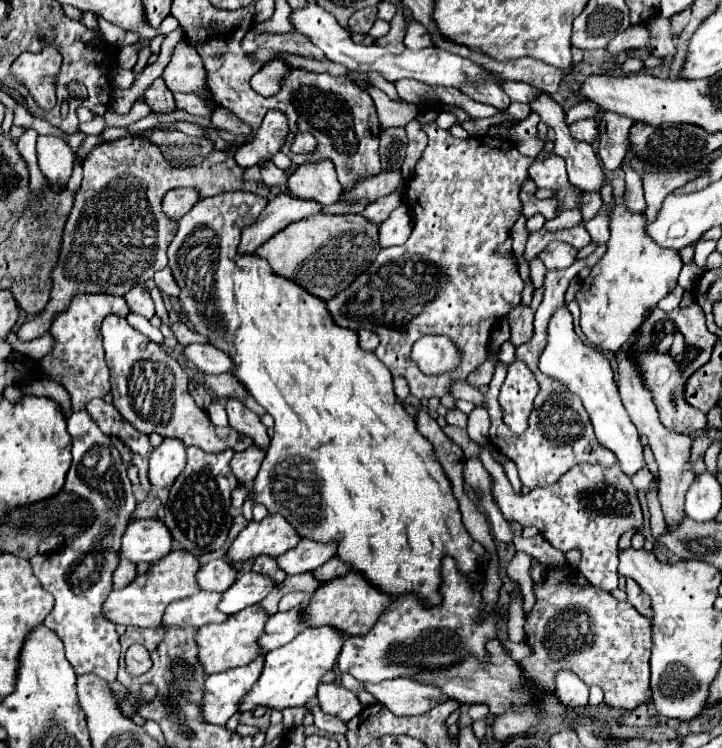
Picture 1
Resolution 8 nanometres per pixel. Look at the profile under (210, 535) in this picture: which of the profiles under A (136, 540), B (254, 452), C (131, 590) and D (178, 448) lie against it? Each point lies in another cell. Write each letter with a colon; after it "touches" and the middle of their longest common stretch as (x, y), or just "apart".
A: touches (169, 531)
B: touches (231, 470)
C: touches (189, 552)
D: touches (182, 469)

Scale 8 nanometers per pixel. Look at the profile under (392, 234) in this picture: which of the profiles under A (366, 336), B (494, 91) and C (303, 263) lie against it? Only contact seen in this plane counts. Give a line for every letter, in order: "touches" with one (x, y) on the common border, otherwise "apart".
A: apart
B: apart
C: touches (378, 237)

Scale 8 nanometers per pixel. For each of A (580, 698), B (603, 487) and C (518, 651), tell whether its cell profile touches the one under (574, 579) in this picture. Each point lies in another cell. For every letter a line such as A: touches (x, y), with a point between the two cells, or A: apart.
A: touches (569, 670)
B: touches (590, 582)
C: touches (532, 650)

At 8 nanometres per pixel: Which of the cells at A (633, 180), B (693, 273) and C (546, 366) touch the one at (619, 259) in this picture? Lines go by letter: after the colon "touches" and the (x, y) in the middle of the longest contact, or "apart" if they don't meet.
A: touches (630, 210)
B: touches (679, 273)
C: touches (594, 346)

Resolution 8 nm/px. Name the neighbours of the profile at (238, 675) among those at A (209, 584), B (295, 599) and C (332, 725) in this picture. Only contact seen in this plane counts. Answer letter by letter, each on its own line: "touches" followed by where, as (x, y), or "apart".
A: apart
B: apart
C: apart

